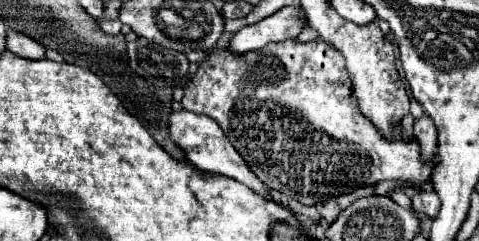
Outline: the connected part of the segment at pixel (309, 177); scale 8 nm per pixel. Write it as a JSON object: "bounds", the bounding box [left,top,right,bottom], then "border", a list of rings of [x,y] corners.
{"bounds":[182,38,434,206],"border":[[[320,38],[312,42],[284,40],[242,56],[234,56],[230,48],[212,48],[208,58],[200,62],[190,84],[184,88],[182,106],[190,112],[214,118],[232,146],[242,154],[248,168],[268,188],[306,206],[316,206],[318,202],[348,194],[350,176],[352,190],[360,186],[374,186],[380,180],[400,180],[416,190],[422,190],[422,184],[430,182],[430,172],[434,172],[434,156],[430,160],[422,160],[418,140],[404,140],[402,124],[396,124],[394,140],[386,140],[386,136],[382,136],[382,132],[378,132],[378,128],[362,116],[344,58],[332,44],[326,44]]]}

